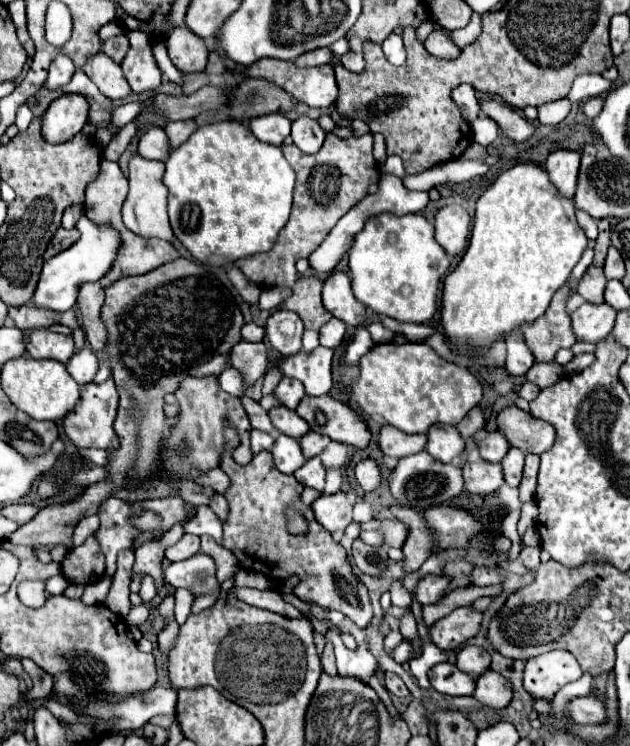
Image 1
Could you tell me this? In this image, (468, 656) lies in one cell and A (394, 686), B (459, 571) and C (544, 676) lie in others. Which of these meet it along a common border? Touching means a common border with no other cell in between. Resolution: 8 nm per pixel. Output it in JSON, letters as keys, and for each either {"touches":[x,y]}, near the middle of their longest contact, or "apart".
{"A":"apart","B":"apart","C":"apart"}

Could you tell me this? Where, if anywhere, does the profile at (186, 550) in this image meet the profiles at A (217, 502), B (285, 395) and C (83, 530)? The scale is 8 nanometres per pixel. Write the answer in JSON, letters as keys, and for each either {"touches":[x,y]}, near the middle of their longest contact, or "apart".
{"A":"apart","B":"apart","C":"apart"}

